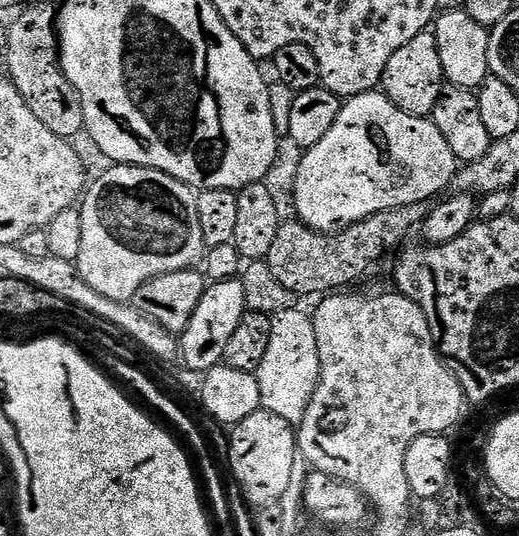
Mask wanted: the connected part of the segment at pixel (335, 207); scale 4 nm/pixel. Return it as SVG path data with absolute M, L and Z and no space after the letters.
M380 91L347 98L341 104L340 114L330 131L302 157L296 169L296 186L292 189L296 196L295 216L319 234L331 235L337 231L348 231L348 228L351 230L360 221L380 212L439 198L439 193L455 179L458 167L450 143L432 119L402 111Z

